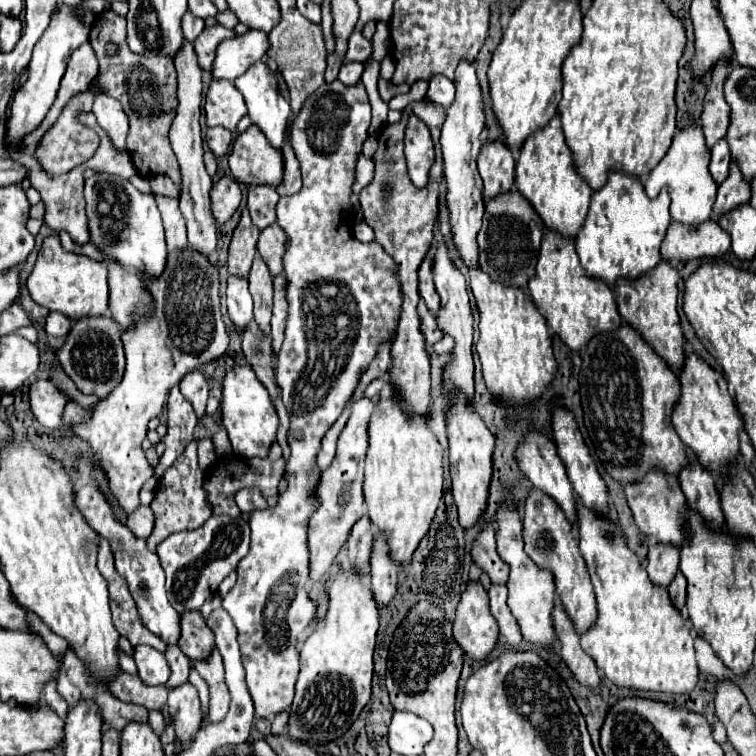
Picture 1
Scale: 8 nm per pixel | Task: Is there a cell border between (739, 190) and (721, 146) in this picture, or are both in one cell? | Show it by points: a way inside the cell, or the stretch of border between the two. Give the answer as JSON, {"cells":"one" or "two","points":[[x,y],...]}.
{"cells":"two","points":[[718,185],[721,185],[723,183],[723,180],[725,180],[725,178],[727,178],[727,176],[729,175],[729,168],[732,161]]}

